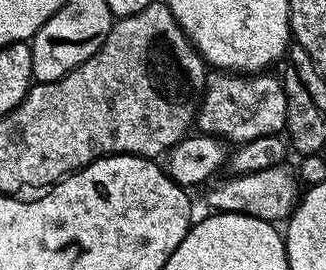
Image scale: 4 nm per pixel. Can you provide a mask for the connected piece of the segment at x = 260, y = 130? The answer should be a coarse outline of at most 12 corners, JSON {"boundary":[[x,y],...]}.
{"boundary":[[211,73],[197,127],[235,145],[287,126],[271,73]]}

